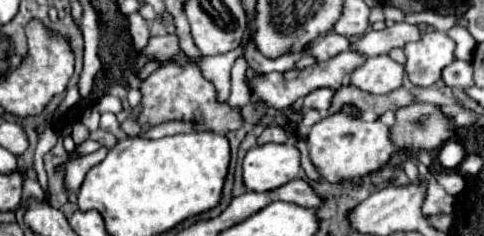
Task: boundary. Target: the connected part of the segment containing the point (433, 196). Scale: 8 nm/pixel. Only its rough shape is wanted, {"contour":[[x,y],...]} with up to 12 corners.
{"contour":[[422,163],[420,174],[428,180],[428,196],[422,212],[448,214],[454,210],[454,198],[444,192],[436,178]]}

